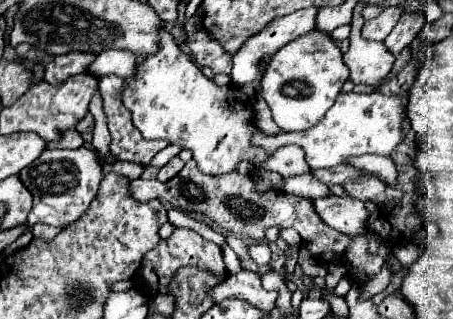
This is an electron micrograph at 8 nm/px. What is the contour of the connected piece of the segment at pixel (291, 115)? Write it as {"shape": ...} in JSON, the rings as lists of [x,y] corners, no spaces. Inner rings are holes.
{"shape":[[[312,30],[306,36],[292,40],[284,48],[280,48],[278,54],[274,54],[262,78],[262,96],[272,110],[274,122],[284,132],[308,130],[322,120],[346,80],[348,68],[342,62],[342,54],[330,34]]]}

